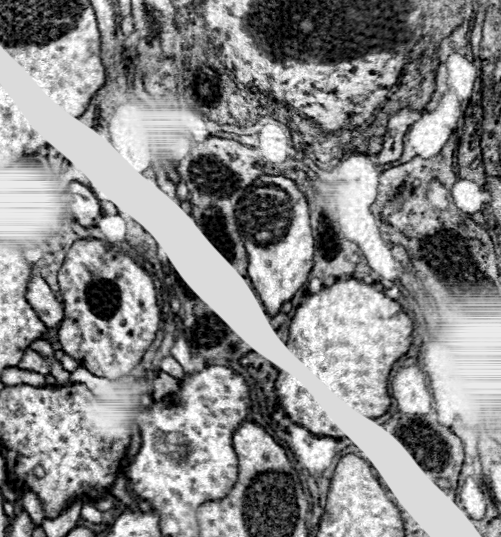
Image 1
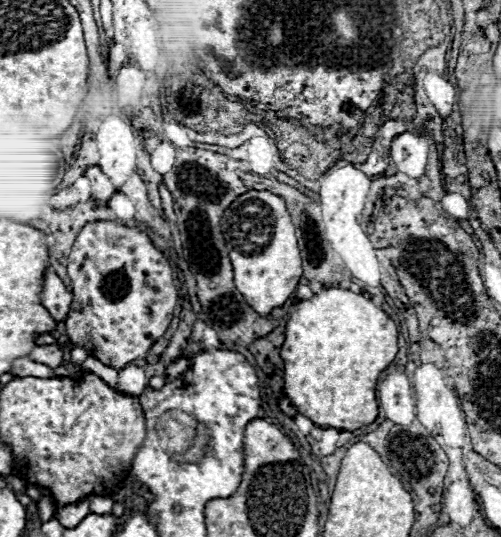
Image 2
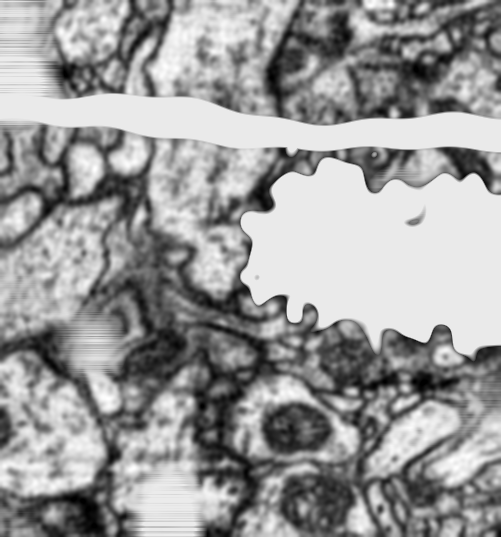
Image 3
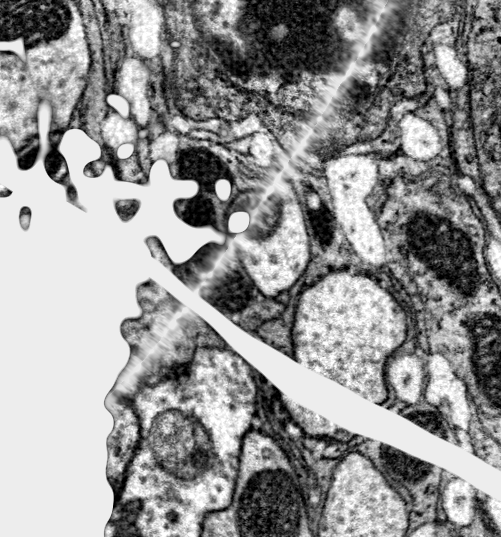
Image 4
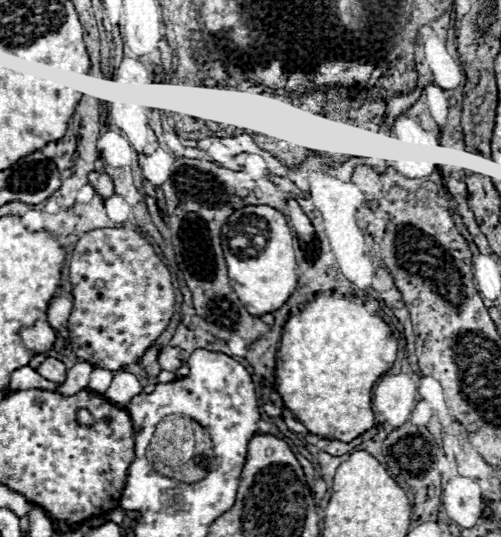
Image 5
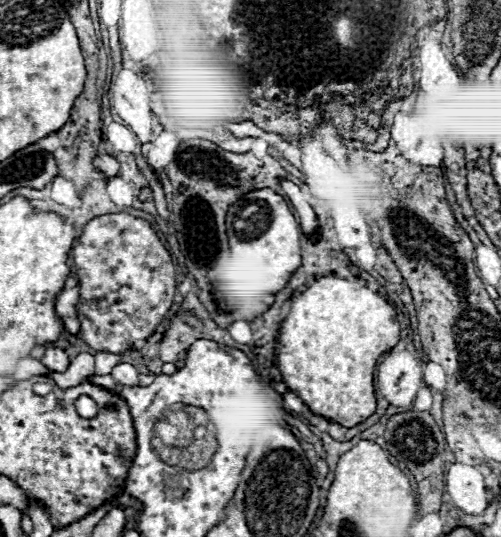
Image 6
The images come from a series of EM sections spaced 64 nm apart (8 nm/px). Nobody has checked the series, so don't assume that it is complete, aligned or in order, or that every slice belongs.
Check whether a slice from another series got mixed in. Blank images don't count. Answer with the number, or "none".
3

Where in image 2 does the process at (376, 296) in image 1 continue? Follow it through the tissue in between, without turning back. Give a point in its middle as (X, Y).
(336, 345)

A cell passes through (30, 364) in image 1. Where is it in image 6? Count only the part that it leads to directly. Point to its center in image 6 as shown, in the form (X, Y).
(56, 359)

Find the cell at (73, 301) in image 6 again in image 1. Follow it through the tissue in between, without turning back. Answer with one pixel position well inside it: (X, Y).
(43, 299)

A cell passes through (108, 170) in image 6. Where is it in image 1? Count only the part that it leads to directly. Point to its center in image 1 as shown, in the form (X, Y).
(85, 208)

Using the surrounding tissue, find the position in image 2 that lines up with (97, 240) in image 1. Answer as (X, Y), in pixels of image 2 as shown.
(109, 228)

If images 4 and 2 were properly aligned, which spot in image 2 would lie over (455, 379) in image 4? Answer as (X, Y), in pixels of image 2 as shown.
(448, 390)

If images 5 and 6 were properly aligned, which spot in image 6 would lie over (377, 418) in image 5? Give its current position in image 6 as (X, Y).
(380, 404)

